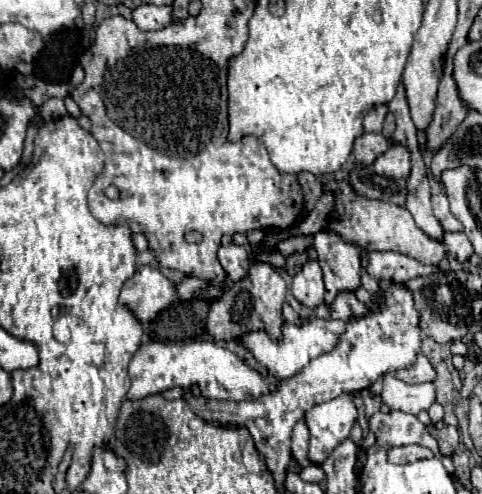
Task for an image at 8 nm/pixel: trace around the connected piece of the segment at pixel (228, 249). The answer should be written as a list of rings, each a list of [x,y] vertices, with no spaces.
[[[228,244],[218,248],[218,260],[230,280],[240,280],[250,268],[250,244]]]

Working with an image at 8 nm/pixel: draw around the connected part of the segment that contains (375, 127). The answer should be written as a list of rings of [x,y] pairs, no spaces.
[[[379,105],[372,108],[366,116],[364,116],[364,132],[380,132],[382,130],[382,122],[384,122],[388,112],[387,105]]]

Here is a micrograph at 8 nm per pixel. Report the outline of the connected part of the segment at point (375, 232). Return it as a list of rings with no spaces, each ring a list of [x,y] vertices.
[[[330,180],[326,184],[336,194],[336,210],[340,214],[338,220],[330,220],[330,230],[338,232],[346,242],[356,244],[360,248],[366,248],[368,252],[400,252],[404,256],[410,256],[422,264],[440,264],[442,258],[446,258],[446,244],[442,240],[434,240],[426,236],[406,212],[406,206],[388,204],[382,200],[368,200],[362,196],[356,196],[356,192],[342,180]]]

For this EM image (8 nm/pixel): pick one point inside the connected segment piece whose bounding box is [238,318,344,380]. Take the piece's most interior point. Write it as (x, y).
(300, 343)

